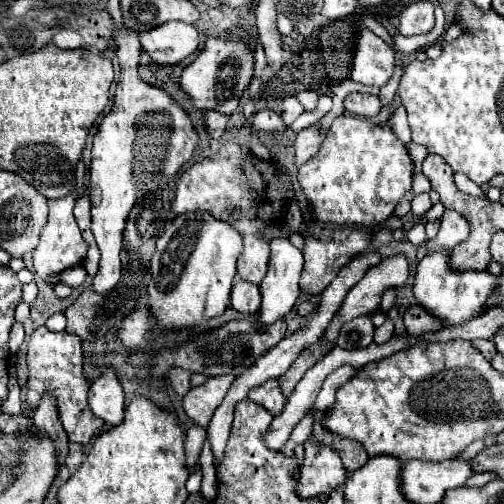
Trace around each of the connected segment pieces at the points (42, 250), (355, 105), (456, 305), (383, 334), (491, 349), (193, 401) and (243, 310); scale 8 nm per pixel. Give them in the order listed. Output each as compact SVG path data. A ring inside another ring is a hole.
M80 158L78 166L76 166L76 190L70 194L70 196L64 196L64 198L56 198L56 200L48 200L48 222L46 226L42 228L42 234L40 234L40 242L36 246L36 250L33 252L33 265L34 272L42 278L47 280L53 275L64 272L66 268L72 268L72 266L80 266L86 258L86 242L78 230L78 224L74 220L74 214L72 214L72 208L76 204L76 200L84 194L86 190L86 182L84 182L84 174L86 174L86 168L84 168L84 162Z
M348 94L344 98L344 108L348 114L352 116L362 116L362 118L374 118L382 104L378 100L378 96L372 96L372 94Z
M450 250L434 252L434 256L424 256L418 262L414 278L414 296L418 302L436 318L446 324L464 324L482 314L490 292L496 286L496 276L488 272L454 272L450 268Z
M386 320L380 328L376 328L376 334L374 334L374 342L386 342L386 340L390 340L390 336L394 334L394 324L392 324L392 320Z
M474 340L472 344L482 352L482 356L484 356L486 360L492 360L492 358L494 358L494 354L496 354L494 340Z
M224 374L224 376L212 376L202 386L192 388L184 396L184 412L188 414L188 418L192 418L194 424L206 428L214 410L224 400L232 382L234 382L234 376Z
M236 280L230 292L230 308L240 314L256 314L260 308L258 286L248 284L246 280Z

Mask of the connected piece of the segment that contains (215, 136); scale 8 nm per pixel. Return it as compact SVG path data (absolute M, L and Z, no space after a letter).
M214 110L204 112L204 126L212 140L220 140L222 132L226 130L226 122L228 122L228 116L224 116L220 112L214 112Z

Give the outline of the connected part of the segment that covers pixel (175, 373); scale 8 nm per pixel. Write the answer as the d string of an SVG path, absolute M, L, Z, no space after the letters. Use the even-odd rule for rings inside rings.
M172 368L170 372L168 372L168 380L170 380L170 384L172 384L172 388L180 394L180 396L184 396L188 390L190 390L190 372L186 372L186 370L182 370L182 368Z

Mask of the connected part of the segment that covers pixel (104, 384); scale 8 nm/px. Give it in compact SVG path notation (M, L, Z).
M104 368L92 382L88 392L88 404L92 412L108 424L120 424L124 420L124 390L114 368Z

